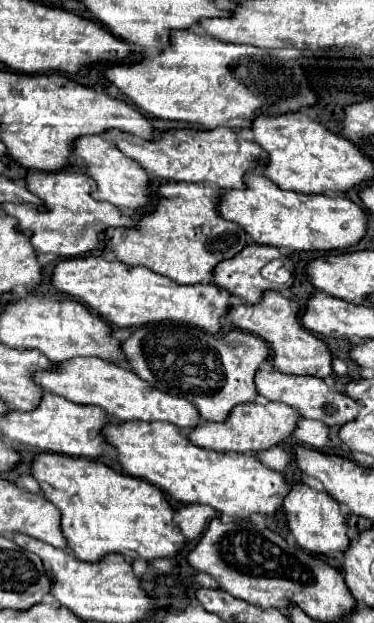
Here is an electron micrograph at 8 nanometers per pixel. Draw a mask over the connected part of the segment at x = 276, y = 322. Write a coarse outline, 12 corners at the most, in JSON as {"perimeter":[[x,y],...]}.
{"perimeter":[[269,290],[227,316],[273,350],[275,370],[333,376],[299,304]]}

